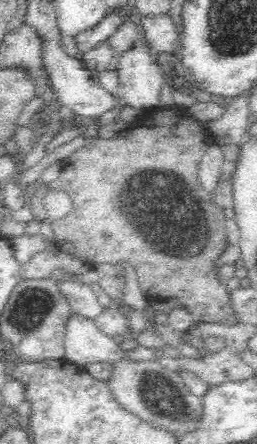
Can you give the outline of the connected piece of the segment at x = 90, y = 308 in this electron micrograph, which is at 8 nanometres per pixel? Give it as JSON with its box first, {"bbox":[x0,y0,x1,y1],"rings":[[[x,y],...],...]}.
{"bbox":[58,281,103,322],"rings":[[[78,281],[60,282],[58,284],[62,293],[68,298],[71,310],[76,316],[82,316],[84,319],[94,322],[102,313],[103,308],[100,306],[100,301],[94,296],[89,285]]]}

